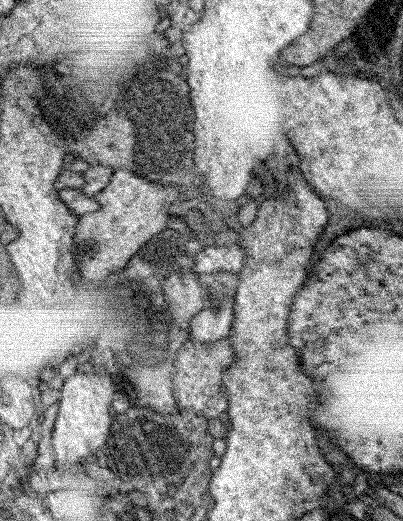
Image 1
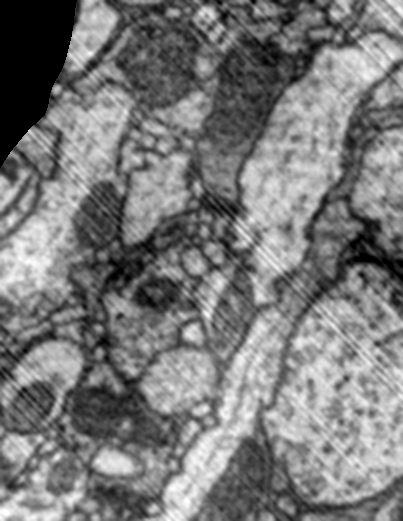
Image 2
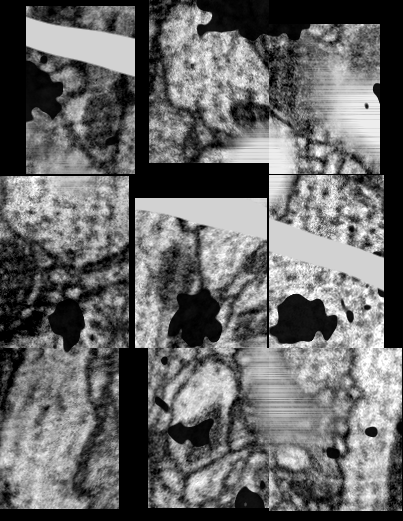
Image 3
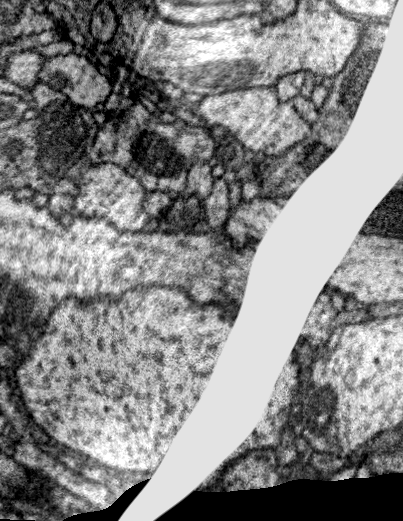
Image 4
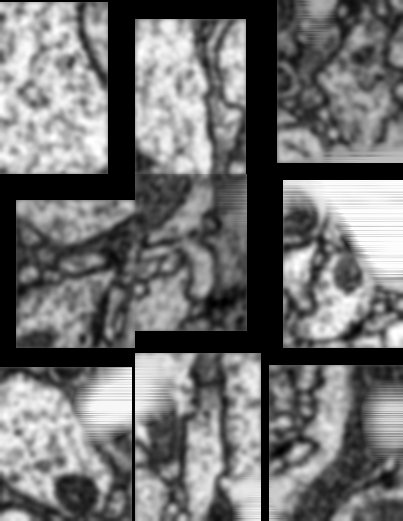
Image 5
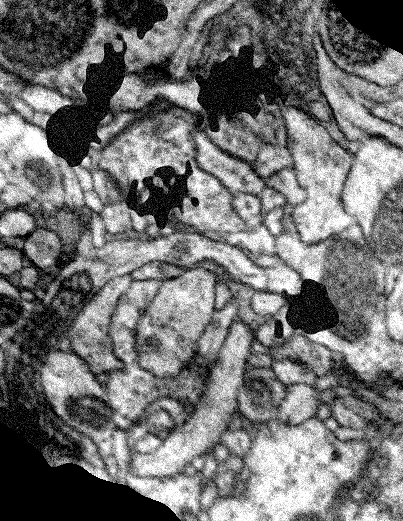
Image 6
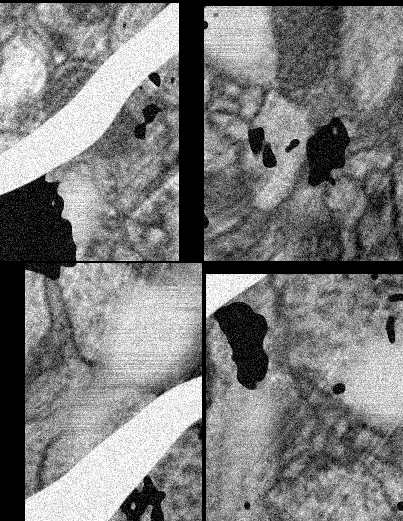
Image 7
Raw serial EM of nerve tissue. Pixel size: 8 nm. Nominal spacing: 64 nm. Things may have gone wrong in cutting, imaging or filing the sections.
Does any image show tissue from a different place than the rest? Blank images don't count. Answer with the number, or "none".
6

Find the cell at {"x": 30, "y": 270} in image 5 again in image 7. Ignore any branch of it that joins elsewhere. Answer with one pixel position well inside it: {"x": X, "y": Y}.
{"x": 338, "y": 451}

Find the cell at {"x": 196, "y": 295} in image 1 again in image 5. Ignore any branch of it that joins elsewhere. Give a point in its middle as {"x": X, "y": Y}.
{"x": 382, "y": 9}

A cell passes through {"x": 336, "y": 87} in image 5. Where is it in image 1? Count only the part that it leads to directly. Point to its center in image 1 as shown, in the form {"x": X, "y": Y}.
{"x": 138, "y": 342}

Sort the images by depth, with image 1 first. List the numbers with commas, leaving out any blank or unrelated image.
1, 7, 4, 3, 2, 5

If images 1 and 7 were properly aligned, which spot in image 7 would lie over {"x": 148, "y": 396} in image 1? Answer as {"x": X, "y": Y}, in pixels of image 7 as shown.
{"x": 86, "y": 48}

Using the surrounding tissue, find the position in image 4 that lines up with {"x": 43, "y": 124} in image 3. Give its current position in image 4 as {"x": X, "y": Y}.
{"x": 181, "y": 169}

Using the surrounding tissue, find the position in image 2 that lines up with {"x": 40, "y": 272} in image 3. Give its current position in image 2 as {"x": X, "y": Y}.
{"x": 268, "y": 495}

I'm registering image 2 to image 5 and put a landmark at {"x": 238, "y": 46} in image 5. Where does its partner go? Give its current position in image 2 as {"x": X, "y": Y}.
{"x": 389, "y": 155}

